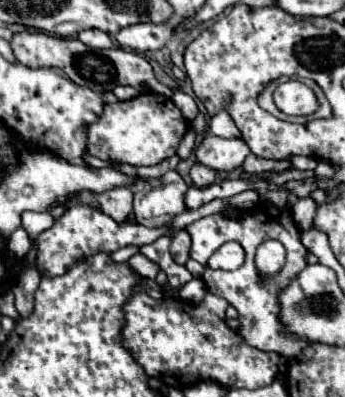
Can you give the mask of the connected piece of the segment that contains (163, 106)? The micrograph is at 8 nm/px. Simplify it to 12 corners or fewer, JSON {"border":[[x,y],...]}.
{"border":[[144,92],[106,104],[88,152],[154,166],[176,154],[188,120]]}

